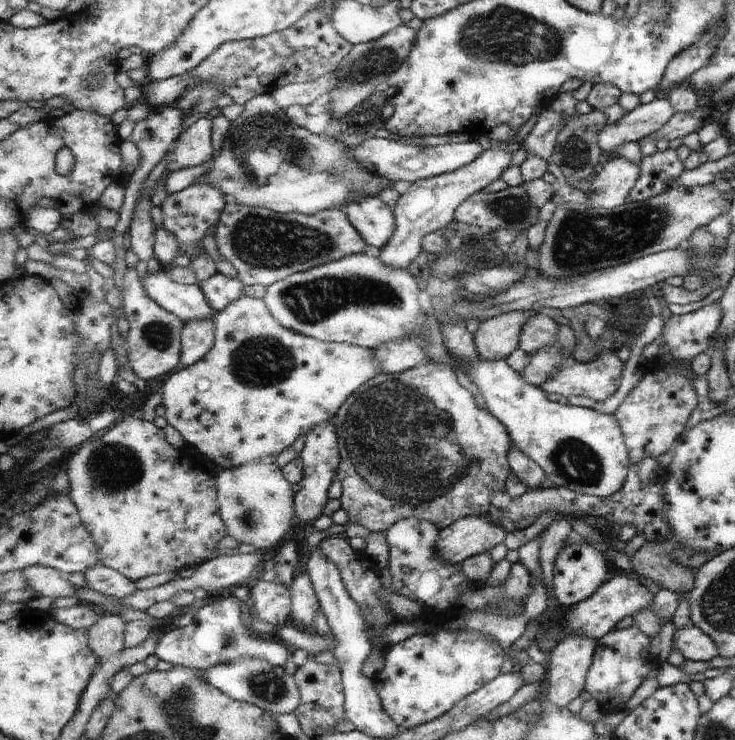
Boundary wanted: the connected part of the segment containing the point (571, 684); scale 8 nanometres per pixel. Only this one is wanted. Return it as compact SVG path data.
M569 632L561 636L558 644L548 654L548 673L545 675L548 682L546 696L558 707L567 708L573 700L577 700L585 692L586 678L594 661L596 646L596 639Z

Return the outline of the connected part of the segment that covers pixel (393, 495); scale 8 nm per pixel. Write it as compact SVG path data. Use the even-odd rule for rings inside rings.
M428 361L423 366L418 366L402 373L383 372L349 395L345 404L334 416L333 424L336 426L340 455L343 458L336 474L336 478L343 485L340 504L349 513L350 521L361 524L370 532L387 533L395 523L407 517L415 516L418 519L428 520L434 522L440 529L444 529L466 516L490 515L493 511L493 494L495 491L505 491L504 481L506 476L511 473L508 454L513 444L507 427L498 418L495 418L491 411L479 408L473 395L474 389L460 378L457 370L443 361Z

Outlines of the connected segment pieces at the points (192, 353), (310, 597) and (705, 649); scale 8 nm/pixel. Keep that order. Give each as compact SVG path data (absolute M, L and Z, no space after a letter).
M199 319L186 323L182 334L183 368L202 361L214 348L216 332L213 319Z
M301 574L294 578L290 588L292 594L291 617L296 623L311 626L315 622L315 612L321 611L316 590L309 574Z
M698 627L676 629L673 647L687 660L709 661L718 655L718 646Z

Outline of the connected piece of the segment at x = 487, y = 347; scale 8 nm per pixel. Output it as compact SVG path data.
M507 313L479 324L475 342L481 358L487 361L502 361L520 348L524 324L531 313Z

